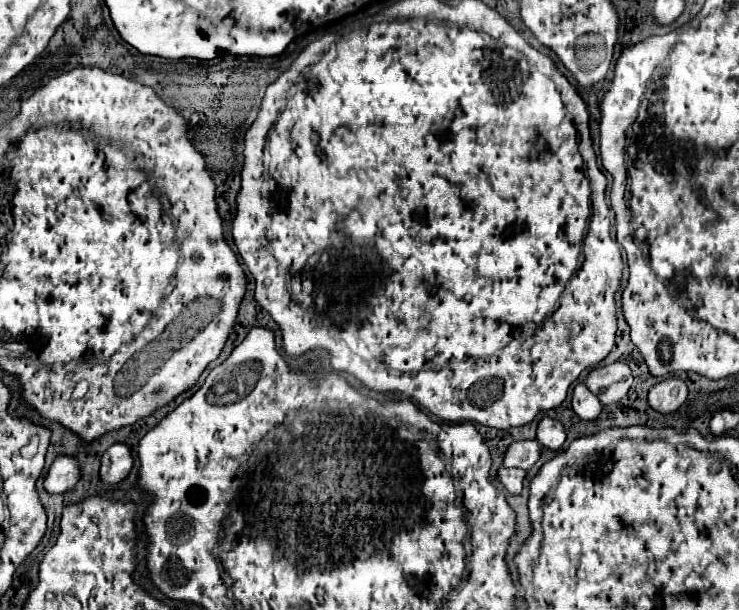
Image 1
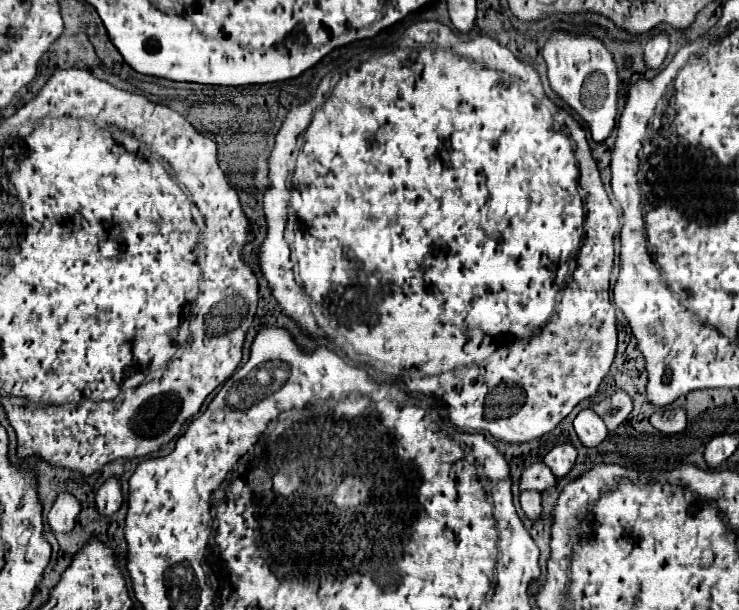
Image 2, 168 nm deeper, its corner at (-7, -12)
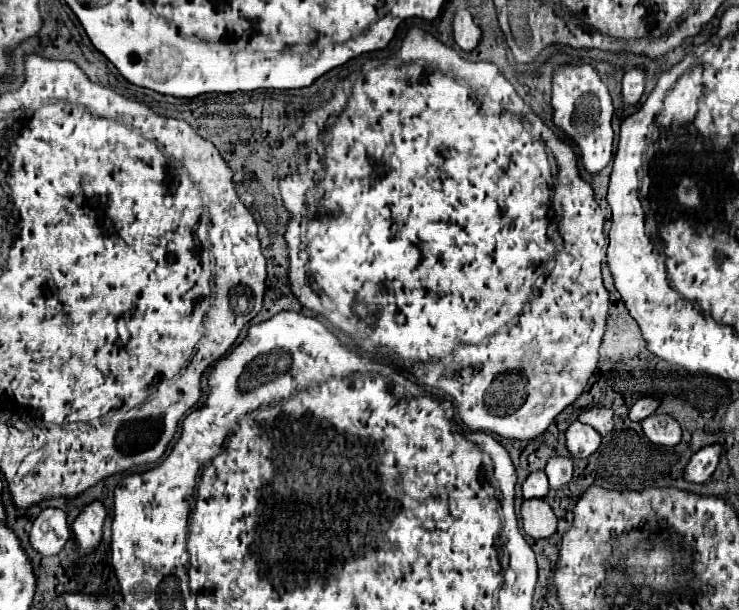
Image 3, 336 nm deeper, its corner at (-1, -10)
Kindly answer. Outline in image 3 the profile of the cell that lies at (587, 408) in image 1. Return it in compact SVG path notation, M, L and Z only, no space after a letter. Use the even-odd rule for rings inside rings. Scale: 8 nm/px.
M578 420L572 422L566 430L566 446L576 458L588 458L590 454L594 454L600 446L600 440L602 436L592 426L582 424Z

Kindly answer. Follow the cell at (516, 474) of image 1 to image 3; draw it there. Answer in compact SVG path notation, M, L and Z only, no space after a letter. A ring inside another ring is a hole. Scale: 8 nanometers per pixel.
M530 498L522 502L522 524L532 538L546 538L556 532L556 516L542 498Z

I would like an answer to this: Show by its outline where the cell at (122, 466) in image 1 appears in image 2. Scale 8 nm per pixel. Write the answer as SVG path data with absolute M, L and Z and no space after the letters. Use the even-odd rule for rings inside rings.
M108 478L96 492L96 510L102 516L112 516L122 504L122 492L116 478Z

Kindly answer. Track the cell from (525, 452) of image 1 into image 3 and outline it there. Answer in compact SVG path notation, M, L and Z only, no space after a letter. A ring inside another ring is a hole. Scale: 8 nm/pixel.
M534 470L528 474L528 478L522 484L522 496L524 498L544 498L548 494L548 478L544 470Z

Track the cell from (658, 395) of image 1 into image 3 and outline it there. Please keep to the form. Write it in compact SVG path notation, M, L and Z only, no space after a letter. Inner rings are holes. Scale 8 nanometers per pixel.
M652 414L642 420L642 428L646 438L652 444L662 444L662 446L676 446L682 438L682 430L676 418L670 414Z

